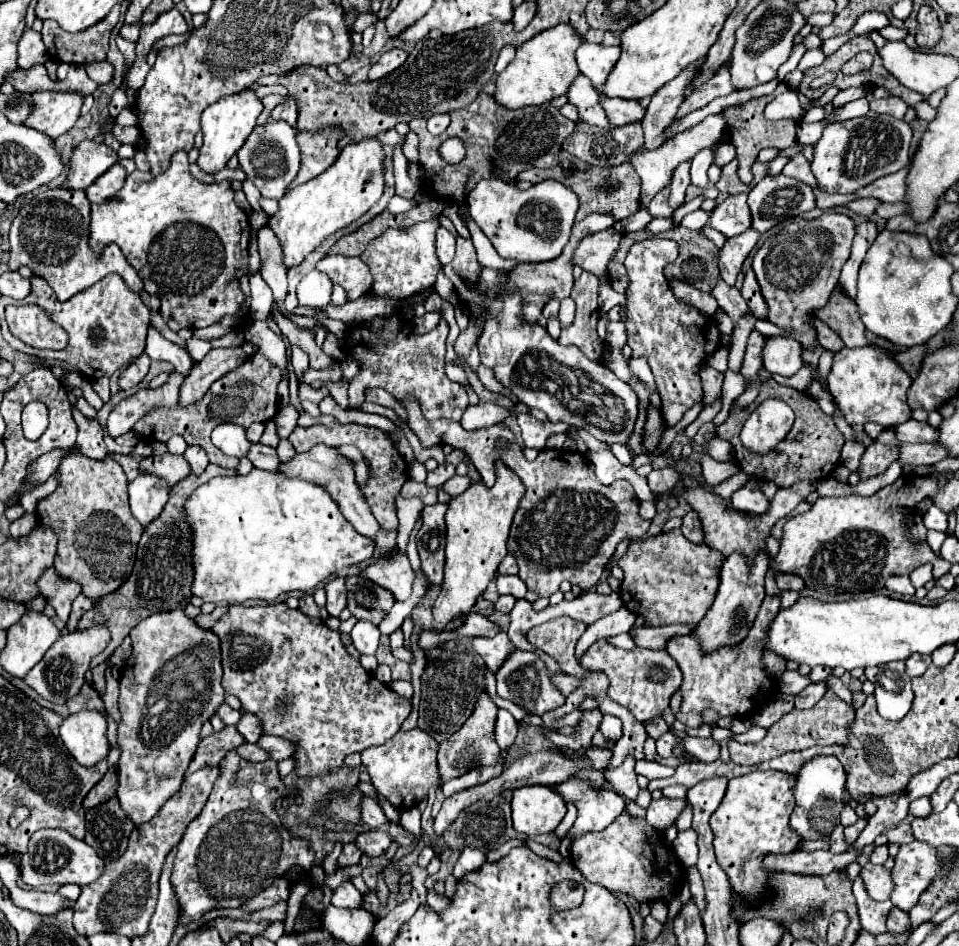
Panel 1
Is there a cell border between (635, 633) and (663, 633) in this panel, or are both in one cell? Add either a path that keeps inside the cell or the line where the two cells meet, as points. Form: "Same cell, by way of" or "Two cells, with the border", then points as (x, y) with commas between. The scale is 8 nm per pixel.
Same cell, by way of (649, 633)

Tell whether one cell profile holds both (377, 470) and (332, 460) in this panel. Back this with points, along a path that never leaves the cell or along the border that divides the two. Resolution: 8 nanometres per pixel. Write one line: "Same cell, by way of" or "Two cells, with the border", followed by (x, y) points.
Two cells, with the border (297, 453), (307, 452), (308, 450), (311, 450), (314, 446), (317, 446), (319, 443), (324, 443), (326, 446), (336, 449)

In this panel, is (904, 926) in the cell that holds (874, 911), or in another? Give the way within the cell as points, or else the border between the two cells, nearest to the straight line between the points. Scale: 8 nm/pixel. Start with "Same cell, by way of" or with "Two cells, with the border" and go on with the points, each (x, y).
Two cells, with the border (887, 931), (886, 922), (893, 907)

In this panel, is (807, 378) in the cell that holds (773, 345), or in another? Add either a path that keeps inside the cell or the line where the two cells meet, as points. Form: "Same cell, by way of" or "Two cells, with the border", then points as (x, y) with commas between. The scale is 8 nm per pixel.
Two cells, with the border (773, 374), (779, 374), (780, 376), (784, 377), (792, 377), (805, 365)

